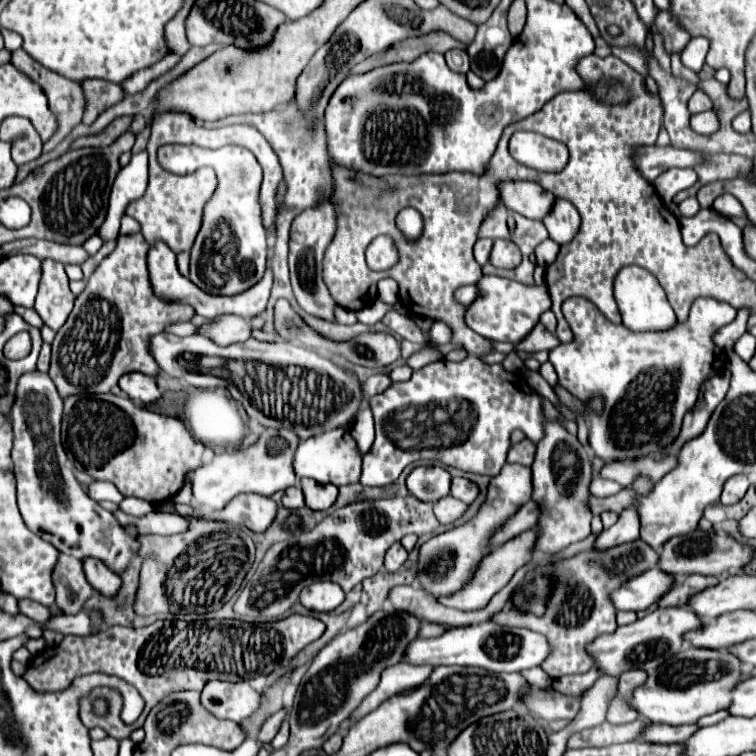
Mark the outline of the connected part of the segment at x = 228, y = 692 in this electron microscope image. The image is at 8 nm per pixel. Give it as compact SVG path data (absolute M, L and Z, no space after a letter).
M212 680L202 690L202 704L212 714L224 720L244 722L260 708L262 696L248 682L220 682Z

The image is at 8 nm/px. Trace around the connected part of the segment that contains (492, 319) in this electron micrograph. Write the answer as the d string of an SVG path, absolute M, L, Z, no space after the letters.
M484 276L478 282L478 298L468 306L466 324L480 336L490 338L494 342L522 342L528 332L538 324L540 314L552 306L550 294L546 286L524 286L516 280L498 278L498 276Z

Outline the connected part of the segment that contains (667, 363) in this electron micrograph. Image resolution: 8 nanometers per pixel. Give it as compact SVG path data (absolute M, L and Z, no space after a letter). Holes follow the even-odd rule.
M570 298L562 306L574 340L560 344L550 352L560 386L586 404L590 420L588 444L604 462L636 460L652 456L672 446L680 434L684 414L694 406L698 388L708 374L724 368L726 356L712 344L712 334L736 318L736 310L714 298L696 298L686 324L678 324L670 332L632 334L632 382L628 382L628 328L608 322L598 308L582 298ZM628 390L632 390L632 418L628 418ZM602 398L604 406L598 414L590 408L592 400Z

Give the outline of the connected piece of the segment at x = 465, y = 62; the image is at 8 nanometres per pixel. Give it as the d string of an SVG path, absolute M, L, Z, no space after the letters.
M450 50L450 52L446 52L444 56L446 56L448 66L450 66L454 72L468 74L468 70L470 70L470 60L468 60L468 54L466 54L464 50Z

